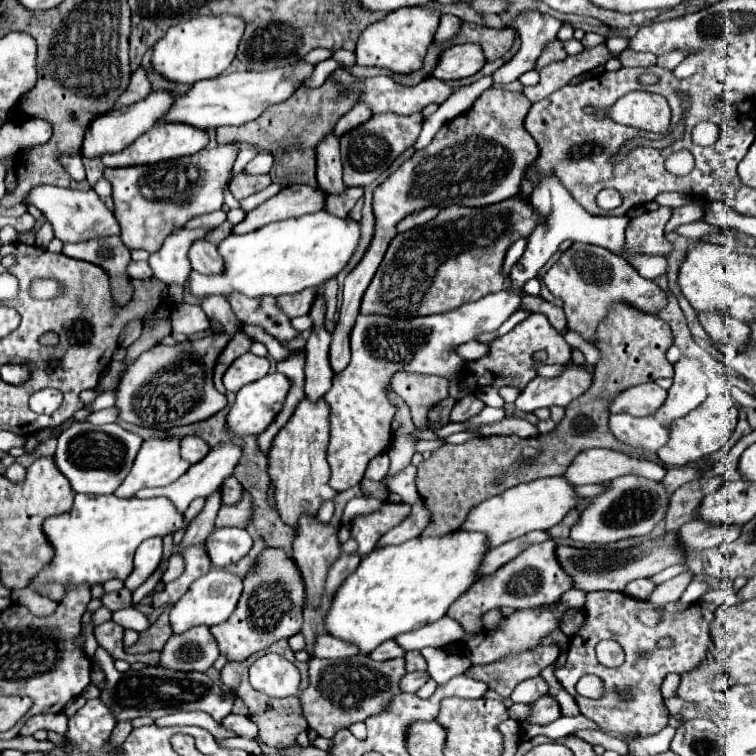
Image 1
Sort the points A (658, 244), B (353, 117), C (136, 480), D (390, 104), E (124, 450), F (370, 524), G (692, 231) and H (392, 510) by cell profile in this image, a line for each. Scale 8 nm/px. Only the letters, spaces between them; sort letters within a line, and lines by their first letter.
A
B
C
D
E
F H
G

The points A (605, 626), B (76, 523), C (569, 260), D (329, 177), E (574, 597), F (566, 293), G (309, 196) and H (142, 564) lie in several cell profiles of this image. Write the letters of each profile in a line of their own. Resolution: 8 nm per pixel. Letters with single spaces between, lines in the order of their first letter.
A
B
C F
D
E
G
H

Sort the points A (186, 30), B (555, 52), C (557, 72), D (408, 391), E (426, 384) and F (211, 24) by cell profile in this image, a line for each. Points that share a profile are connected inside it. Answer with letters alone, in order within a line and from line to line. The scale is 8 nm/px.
A F
B
C
D E

